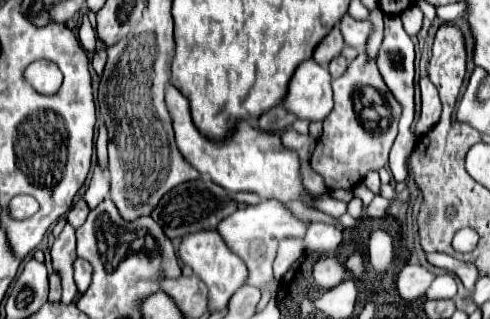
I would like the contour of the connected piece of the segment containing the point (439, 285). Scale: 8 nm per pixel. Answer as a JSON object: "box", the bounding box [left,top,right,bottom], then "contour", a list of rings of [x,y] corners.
{"box":[426,273,456,299],"contour":[[[448,273],[438,275],[426,289],[426,299],[454,299],[454,295],[456,295],[456,281]]]}

